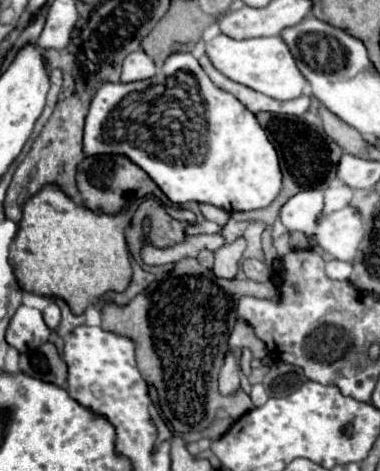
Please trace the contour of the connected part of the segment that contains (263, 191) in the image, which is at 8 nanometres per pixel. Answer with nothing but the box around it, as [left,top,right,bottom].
[85,52,281,212]

